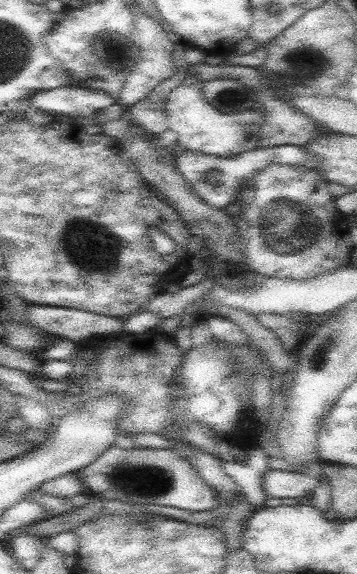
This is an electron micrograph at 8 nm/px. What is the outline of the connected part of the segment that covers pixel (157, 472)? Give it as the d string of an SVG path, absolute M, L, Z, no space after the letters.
M114 443L97 460L77 473L85 484L85 490L91 496L103 495L105 500L117 499L127 503L163 505L195 512L207 511L206 509L219 506L215 488L211 488L197 474L197 470L193 468L193 464L189 460L185 459L185 456L181 456L181 453L175 452L173 449L123 449Z

